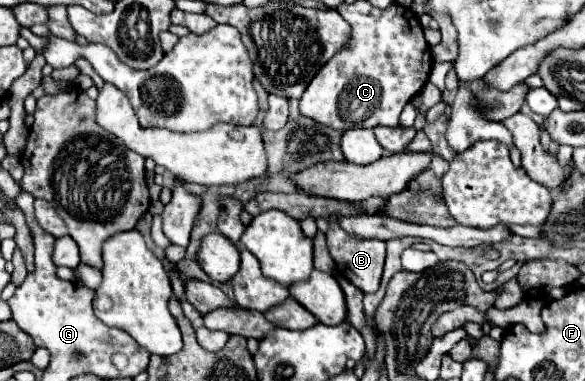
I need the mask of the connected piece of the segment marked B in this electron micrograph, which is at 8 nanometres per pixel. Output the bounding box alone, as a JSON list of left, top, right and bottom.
[326,214,386,294]

